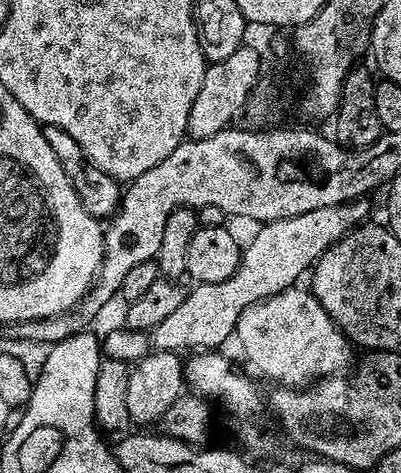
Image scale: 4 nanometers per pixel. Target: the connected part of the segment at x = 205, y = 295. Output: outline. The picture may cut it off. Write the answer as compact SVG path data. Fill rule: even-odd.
M360 199L353 204L323 206L320 210L308 210L308 214L296 214L296 218L263 223L259 227L262 229L247 244L245 241L238 269L232 278L191 287L179 308L154 328L153 347L160 352L173 352L182 348L221 349L221 344L229 336L231 339L235 335L240 314L244 314L248 306L272 294L280 294L285 288L295 287L301 281L298 279L302 275L305 277L334 243L353 232L369 217L366 215L370 208L366 203L365 199Z

